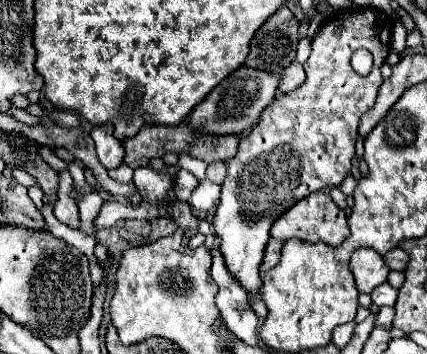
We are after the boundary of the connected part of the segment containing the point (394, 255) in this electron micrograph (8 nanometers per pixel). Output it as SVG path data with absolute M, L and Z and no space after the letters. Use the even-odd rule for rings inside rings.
M394 248L384 256L386 264L390 270L406 270L408 266L408 252L404 252L402 248Z

